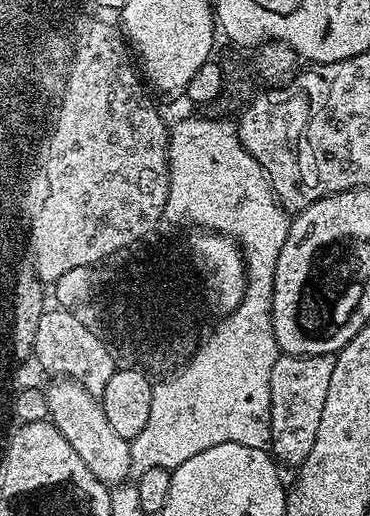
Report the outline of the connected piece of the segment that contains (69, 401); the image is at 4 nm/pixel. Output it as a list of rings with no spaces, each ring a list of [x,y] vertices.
[[[58,377],[47,386],[45,395],[49,401],[49,418],[65,436],[71,448],[79,452],[79,460],[87,464],[91,474],[108,486],[120,485],[130,477],[130,441],[116,433],[108,423],[107,414],[103,411],[100,399],[87,392],[83,384],[71,378]]]

